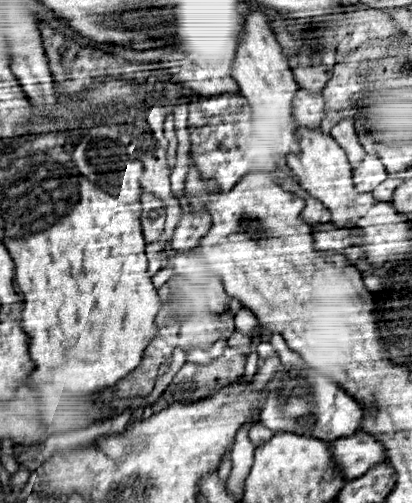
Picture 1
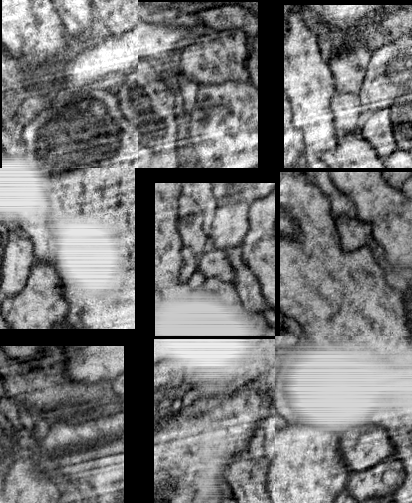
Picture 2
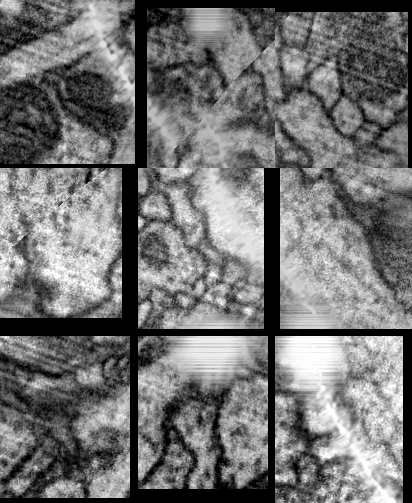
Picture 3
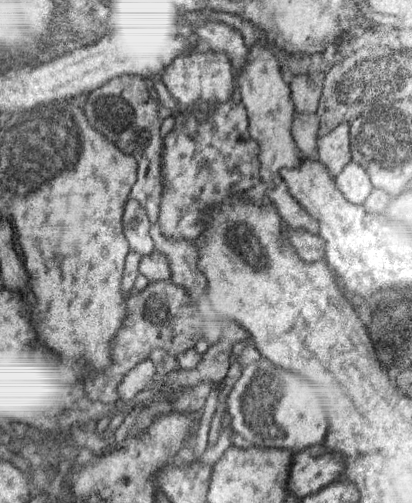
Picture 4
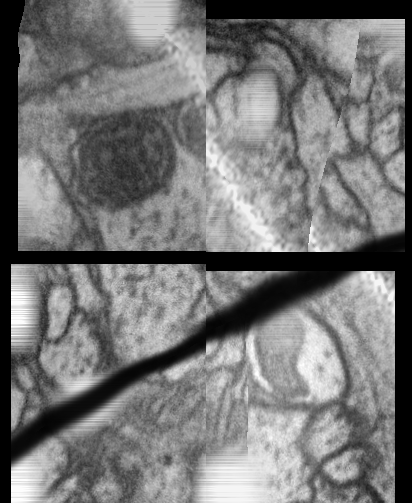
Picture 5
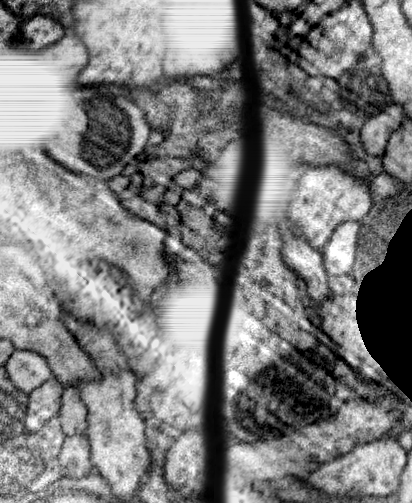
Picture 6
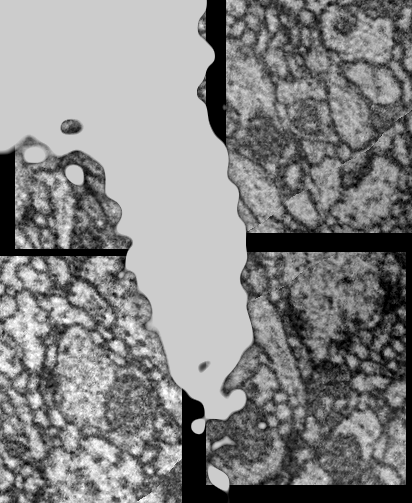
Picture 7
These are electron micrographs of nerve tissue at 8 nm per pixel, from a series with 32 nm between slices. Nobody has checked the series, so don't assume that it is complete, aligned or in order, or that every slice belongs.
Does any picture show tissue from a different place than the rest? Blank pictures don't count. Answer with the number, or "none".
7

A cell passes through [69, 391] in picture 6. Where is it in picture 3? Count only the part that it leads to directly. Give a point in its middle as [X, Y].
[294, 59]

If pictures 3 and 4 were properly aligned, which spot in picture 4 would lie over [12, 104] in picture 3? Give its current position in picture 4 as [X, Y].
[37, 124]

